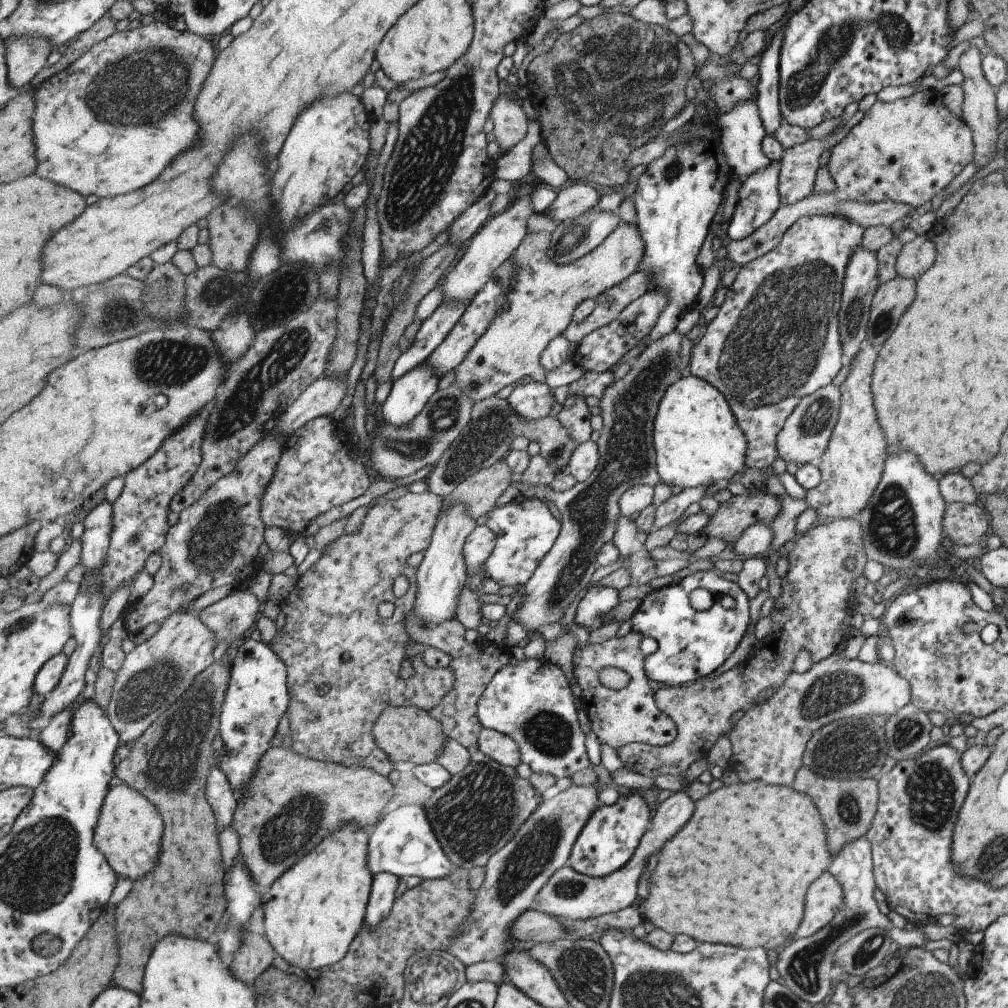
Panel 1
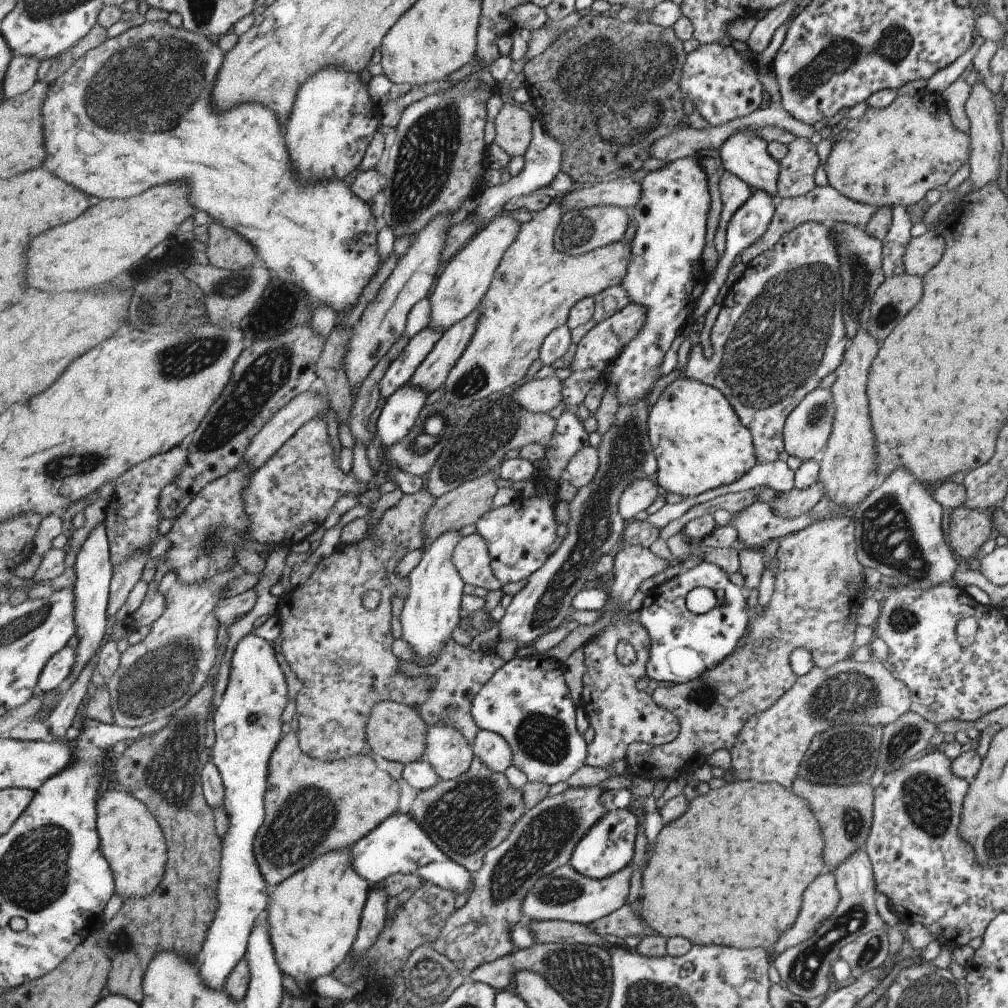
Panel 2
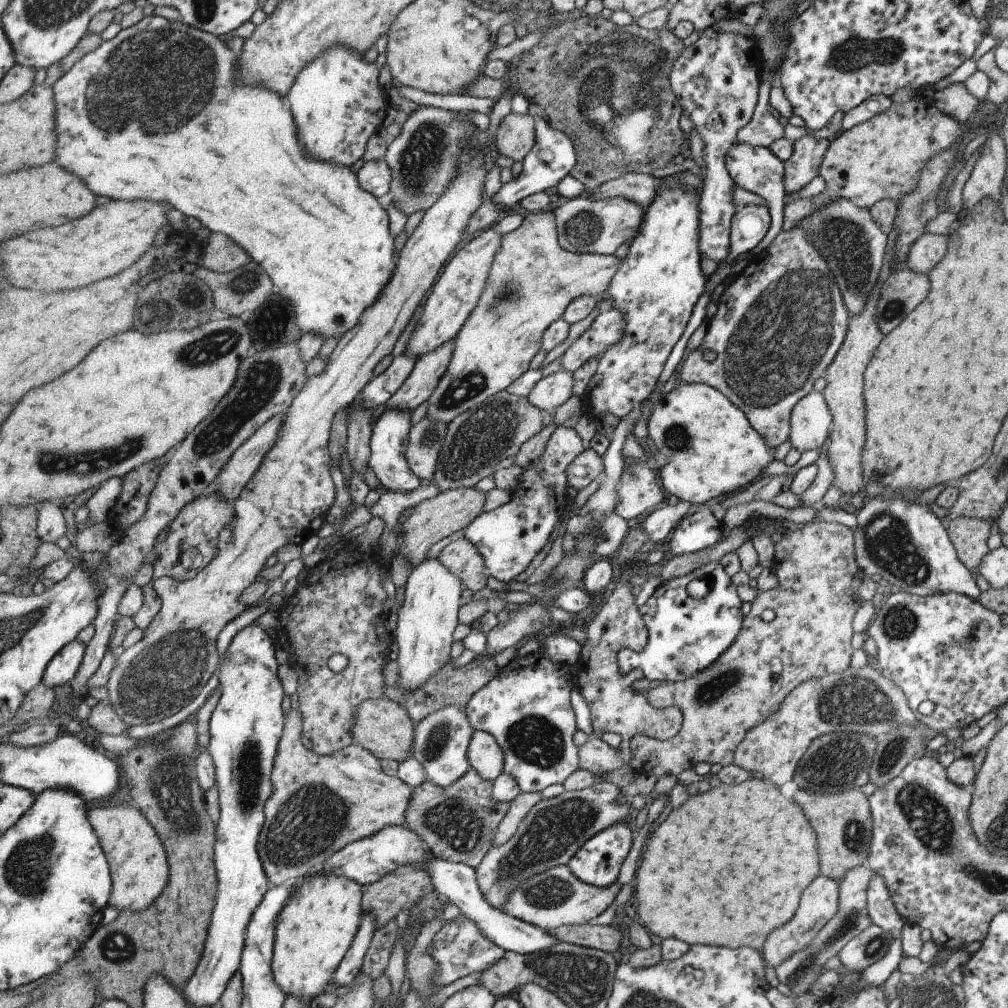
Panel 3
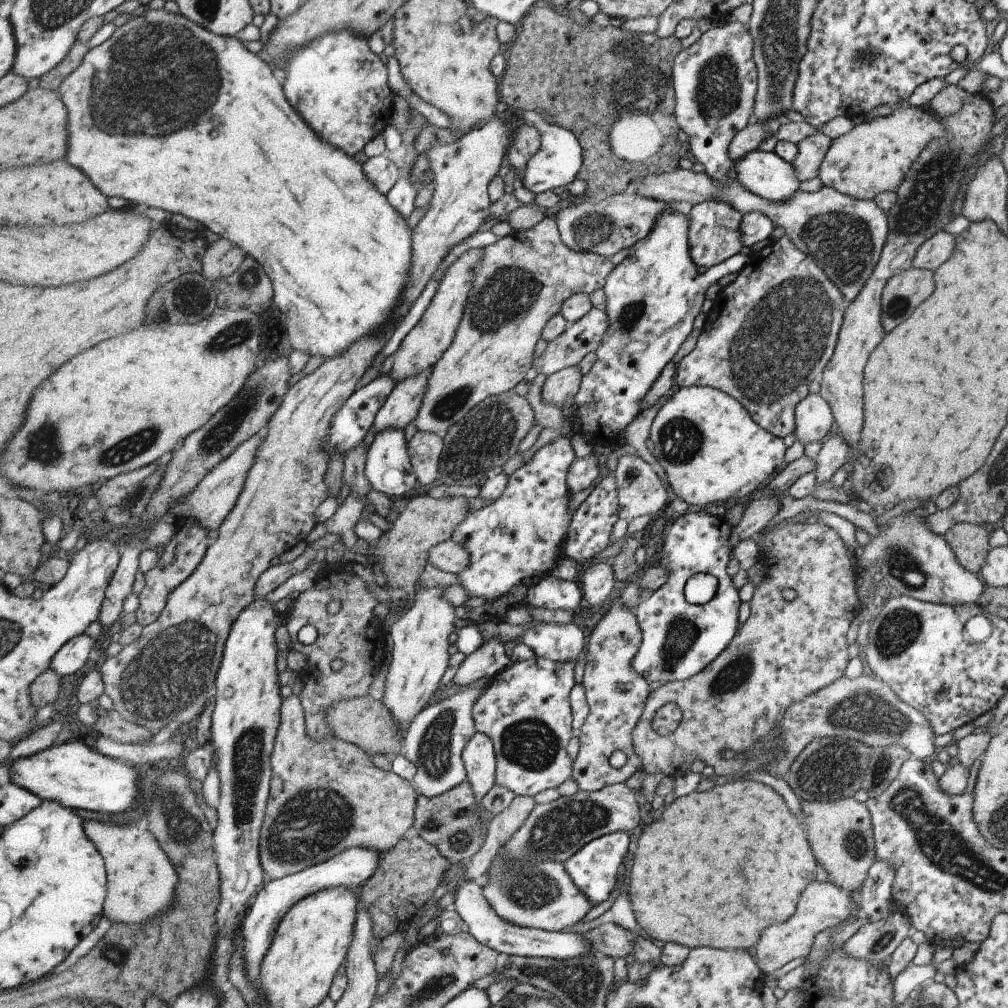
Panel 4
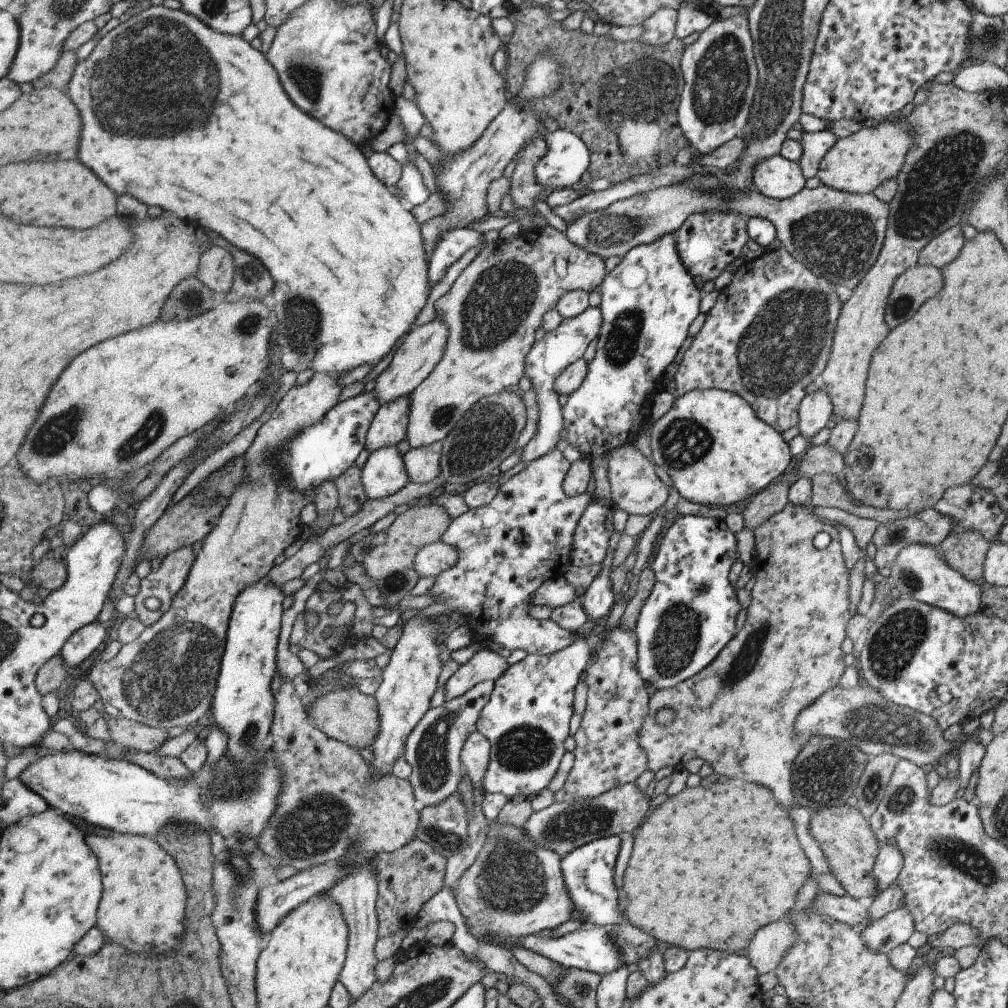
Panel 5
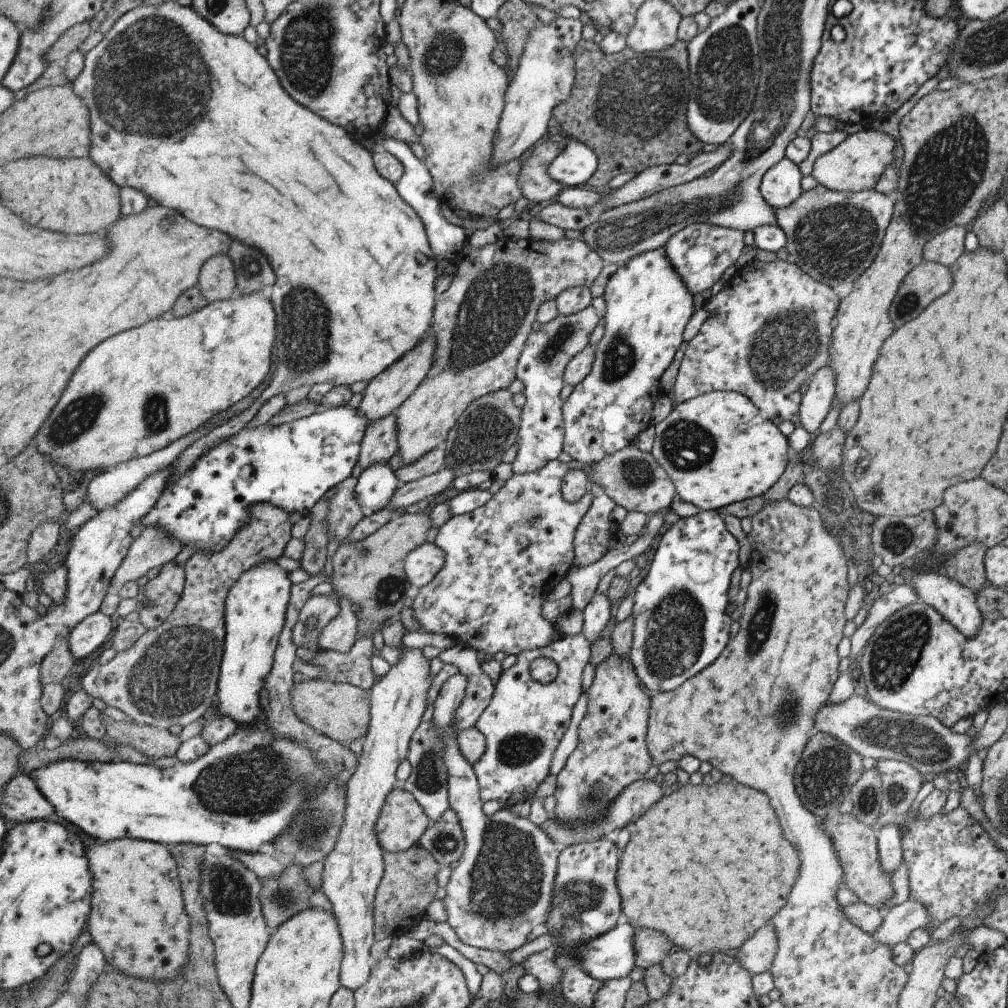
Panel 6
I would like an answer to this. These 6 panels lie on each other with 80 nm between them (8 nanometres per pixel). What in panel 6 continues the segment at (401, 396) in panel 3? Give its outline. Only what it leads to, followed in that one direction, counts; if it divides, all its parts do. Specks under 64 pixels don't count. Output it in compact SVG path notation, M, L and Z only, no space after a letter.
M391 413L389 417L369 424L362 442L362 452L360 453L361 472L372 464L388 461L399 450L398 416Z

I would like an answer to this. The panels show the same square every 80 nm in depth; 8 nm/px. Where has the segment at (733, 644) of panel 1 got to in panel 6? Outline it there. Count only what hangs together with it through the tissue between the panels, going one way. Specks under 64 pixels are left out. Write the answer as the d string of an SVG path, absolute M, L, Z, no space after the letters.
M703 510L695 515L680 518L675 525L672 525L659 540L657 550L655 551L654 558L650 564L649 572L645 579L636 587L635 595L633 598L632 615L635 618L635 626L633 626L633 644L631 644L631 652L629 658L635 666L635 672L639 676L639 682L652 694L672 692L685 685L692 677L702 672L708 665L711 665L715 658L722 653L729 641L729 624L731 618L725 612L727 606L727 588L729 588L729 576L733 574L735 566L739 564L737 558L737 540L725 530L719 512L713 510Z

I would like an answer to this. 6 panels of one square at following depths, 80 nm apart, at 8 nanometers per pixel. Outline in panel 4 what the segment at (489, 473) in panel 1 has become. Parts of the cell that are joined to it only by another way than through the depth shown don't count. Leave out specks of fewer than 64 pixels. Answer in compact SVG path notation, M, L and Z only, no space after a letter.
M419 492L413 494L409 504L401 511L391 530L379 538L375 563L383 565L382 571L390 587L389 592L403 588L409 595L416 592L417 580L427 568L430 550L439 543L448 541L454 532L467 520L471 498L465 496L433 499Z

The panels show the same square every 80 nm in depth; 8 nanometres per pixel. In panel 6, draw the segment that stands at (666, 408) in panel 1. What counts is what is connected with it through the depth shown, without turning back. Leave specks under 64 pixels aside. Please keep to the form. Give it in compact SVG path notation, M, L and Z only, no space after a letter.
M713 391L674 405L672 413L655 426L652 454L674 480L679 500L700 510L717 511L748 498L763 495L784 474L791 449L786 436L771 420L761 418L757 406L741 394Z

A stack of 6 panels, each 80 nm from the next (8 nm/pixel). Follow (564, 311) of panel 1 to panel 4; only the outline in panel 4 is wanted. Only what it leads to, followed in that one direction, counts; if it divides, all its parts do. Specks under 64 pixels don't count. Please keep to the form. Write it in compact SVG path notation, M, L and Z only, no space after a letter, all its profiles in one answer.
M544 213L544 217L536 225L501 236L497 242L489 245L482 262L474 271L474 287L462 324L459 325L450 348L430 376L423 406L415 420L417 431L436 432L445 438L451 427L457 425L470 410L479 406L486 398L513 391L534 366L535 350L546 324L556 314L561 313L566 300L574 294L593 294L599 288L603 290L615 267L611 258L585 250L576 251L567 246L552 213Z

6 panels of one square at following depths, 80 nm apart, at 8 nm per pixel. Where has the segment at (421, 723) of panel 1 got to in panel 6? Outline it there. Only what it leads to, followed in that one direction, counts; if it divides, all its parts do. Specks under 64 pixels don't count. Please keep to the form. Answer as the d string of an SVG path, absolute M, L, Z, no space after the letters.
M307 678L293 686L291 704L295 714L320 733L335 739L344 745L351 744L357 738L364 739L370 729L372 700L370 691L361 690L347 683L333 683L329 680Z

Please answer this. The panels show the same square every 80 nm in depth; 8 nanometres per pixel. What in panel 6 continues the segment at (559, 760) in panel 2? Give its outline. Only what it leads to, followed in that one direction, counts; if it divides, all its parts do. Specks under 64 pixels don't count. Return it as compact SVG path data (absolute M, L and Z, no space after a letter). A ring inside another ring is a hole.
M581 632L561 637L545 648L523 650L517 654L518 661L501 675L491 704L476 724L487 741L483 758L473 764L484 801L497 800L501 807L531 801L539 786L549 778L559 742L567 726L571 726L575 704L583 694L583 672L590 665L591 656L591 644ZM543 657L559 664L557 678L547 684L535 682L531 674L531 664Z

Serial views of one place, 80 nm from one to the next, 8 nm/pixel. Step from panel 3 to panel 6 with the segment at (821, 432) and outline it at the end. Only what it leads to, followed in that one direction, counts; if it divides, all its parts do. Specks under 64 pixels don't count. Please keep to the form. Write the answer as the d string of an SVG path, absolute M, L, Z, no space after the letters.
M826 363L815 370L815 374L811 374L807 390L800 396L798 420L810 436L817 434L819 425L835 403L834 396L835 372Z

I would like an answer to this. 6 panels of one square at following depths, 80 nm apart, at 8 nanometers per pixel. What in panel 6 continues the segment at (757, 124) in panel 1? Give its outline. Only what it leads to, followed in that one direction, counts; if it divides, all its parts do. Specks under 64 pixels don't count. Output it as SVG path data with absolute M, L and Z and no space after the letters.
M783 158L763 174L758 188L760 196L775 210L791 206L791 202L795 202L795 198L799 198L802 192L801 178L798 166Z

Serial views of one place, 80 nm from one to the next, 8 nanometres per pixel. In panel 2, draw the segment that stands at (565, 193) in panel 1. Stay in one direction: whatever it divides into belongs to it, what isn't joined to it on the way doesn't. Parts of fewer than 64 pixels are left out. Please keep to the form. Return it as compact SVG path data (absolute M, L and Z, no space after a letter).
M627 176L591 185L575 184L567 194L559 196L558 200L563 214L609 205L633 210L641 195L642 181L635 182L631 176Z

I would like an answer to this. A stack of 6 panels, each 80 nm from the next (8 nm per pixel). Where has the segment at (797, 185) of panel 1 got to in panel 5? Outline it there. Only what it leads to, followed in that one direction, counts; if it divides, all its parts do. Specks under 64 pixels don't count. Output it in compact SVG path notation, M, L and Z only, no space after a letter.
M827 130L814 133L803 132L799 141L802 153L796 163L799 165L804 179L816 176L818 162L836 140L836 136L833 136L833 133Z

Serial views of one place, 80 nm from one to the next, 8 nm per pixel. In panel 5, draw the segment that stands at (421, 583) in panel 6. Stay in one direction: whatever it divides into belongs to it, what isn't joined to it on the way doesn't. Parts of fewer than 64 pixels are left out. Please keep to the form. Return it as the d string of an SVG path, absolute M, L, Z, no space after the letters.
M437 541L425 546L416 558L416 569L421 576L440 575L443 571L457 566L460 552L445 541Z

